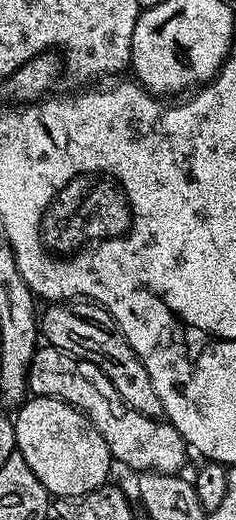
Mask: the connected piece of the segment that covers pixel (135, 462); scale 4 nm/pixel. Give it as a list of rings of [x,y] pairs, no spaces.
[[[40,345],[29,364],[27,389],[41,398],[59,398],[87,415],[93,428],[101,432],[101,440],[105,440],[112,459],[118,465],[120,462],[134,472],[152,470],[158,474],[179,474],[187,462],[189,447],[181,432],[166,420],[150,418],[128,406],[105,372],[101,372],[97,364],[89,364],[89,360],[74,358],[55,346]]]

